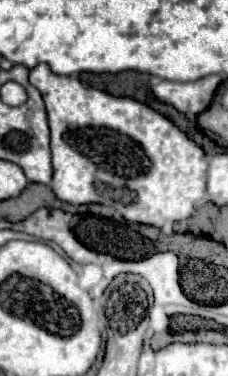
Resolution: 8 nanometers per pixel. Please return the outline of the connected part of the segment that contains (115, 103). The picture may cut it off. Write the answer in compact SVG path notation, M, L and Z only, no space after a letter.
M40 64L30 70L30 84L36 86L48 110L52 134L52 182L54 194L70 204L104 204L118 210L126 220L166 228L168 224L190 218L206 198L208 158L184 132L168 118L132 98L116 98L96 88L84 88L78 78L52 74Z

